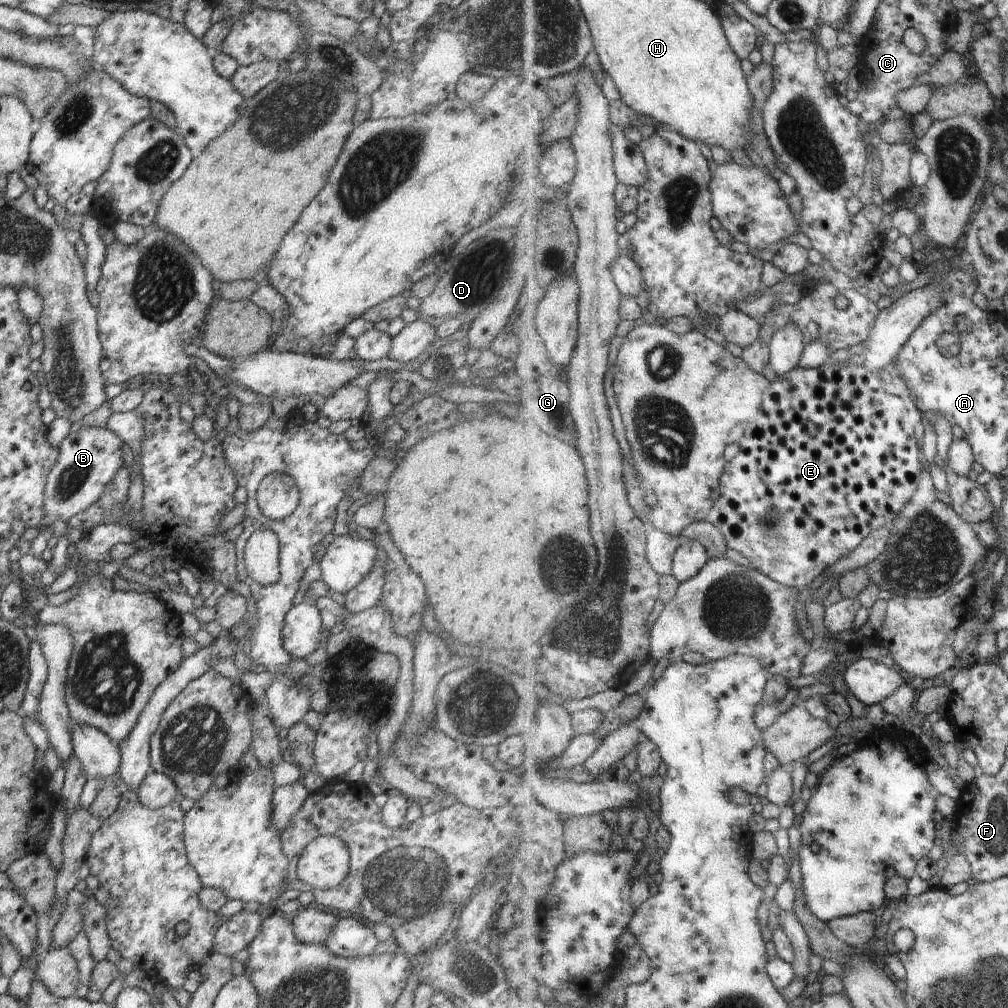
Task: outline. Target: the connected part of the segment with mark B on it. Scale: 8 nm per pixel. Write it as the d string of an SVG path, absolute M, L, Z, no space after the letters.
M106 427L81 428L70 433L57 448L59 450L56 464L52 467L44 489L43 518L38 526L42 529L31 542L29 554L42 558L48 541L52 536L50 524L54 521L68 521L75 514L91 507L102 496L108 484L122 467L122 445L124 443L116 434Z

